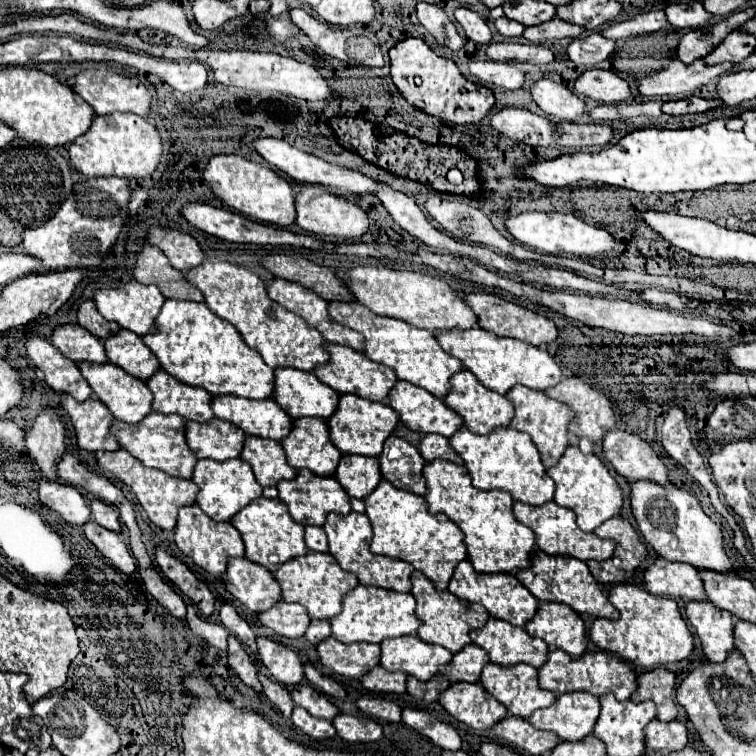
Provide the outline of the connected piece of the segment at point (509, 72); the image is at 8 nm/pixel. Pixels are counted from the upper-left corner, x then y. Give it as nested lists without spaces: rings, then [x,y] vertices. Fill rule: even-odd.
[[[477,60],[469,64],[473,76],[481,82],[495,84],[505,90],[519,90],[525,84],[525,74],[517,70],[517,66],[509,62],[495,62],[495,60]]]

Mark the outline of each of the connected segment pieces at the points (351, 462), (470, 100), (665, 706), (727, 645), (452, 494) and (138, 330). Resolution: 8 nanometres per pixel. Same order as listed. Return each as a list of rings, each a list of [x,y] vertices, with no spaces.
[[[343,454],[335,478],[349,496],[365,498],[375,490],[375,484],[379,484],[381,480],[379,460],[367,456]]]
[[[405,38],[389,50],[391,76],[405,100],[441,120],[453,124],[477,124],[495,106],[495,96],[489,88],[465,78],[457,64],[449,58],[437,56],[421,38]]]
[[[665,668],[647,670],[637,676],[637,690],[631,694],[633,702],[653,700],[657,704],[657,718],[671,722],[677,718],[677,704],[673,700],[675,674]]]
[[[709,600],[687,602],[687,620],[701,640],[703,652],[711,662],[725,660],[727,652],[733,650],[733,616],[727,610],[719,610]]]
[[[433,460],[423,468],[423,476],[427,482],[427,510],[431,514],[449,516],[465,534],[467,558],[469,562],[483,574],[487,572],[515,572],[529,566],[531,552],[535,548],[533,532],[519,524],[511,512],[513,500],[503,490],[477,490],[471,484],[471,476],[465,466]]]
[[[127,282],[119,288],[93,290],[93,300],[101,316],[139,336],[153,330],[155,316],[165,302],[159,288],[139,282]]]

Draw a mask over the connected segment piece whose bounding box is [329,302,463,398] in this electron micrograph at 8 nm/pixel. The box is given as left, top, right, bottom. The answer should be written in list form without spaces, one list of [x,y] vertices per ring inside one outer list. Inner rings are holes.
[[[329,302],[329,314],[335,322],[345,324],[353,330],[359,330],[365,338],[365,354],[369,360],[389,366],[395,370],[399,380],[407,380],[419,388],[425,388],[427,392],[431,392],[435,398],[443,398],[449,392],[449,378],[459,372],[463,366],[459,360],[455,360],[453,356],[449,356],[435,340],[435,336],[427,330],[419,330],[413,328],[411,324],[397,320],[397,318],[387,318],[387,316],[379,316],[373,314],[369,310],[369,320],[363,316],[363,312],[367,312],[363,306],[355,304],[355,302]],[[341,308],[347,308],[345,312],[341,312]]]

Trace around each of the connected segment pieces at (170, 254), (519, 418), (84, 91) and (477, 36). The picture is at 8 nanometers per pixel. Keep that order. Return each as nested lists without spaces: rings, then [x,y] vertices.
[[[151,226],[147,230],[145,240],[149,244],[161,248],[163,254],[169,258],[171,266],[175,266],[179,270],[189,270],[189,268],[201,264],[205,258],[197,240],[191,234],[181,232],[177,228]]]
[[[519,384],[513,386],[505,396],[515,406],[515,416],[509,426],[515,430],[521,430],[521,432],[527,432],[533,438],[533,444],[537,444],[537,450],[541,454],[541,462],[545,468],[555,466],[559,456],[565,452],[565,448],[569,444],[567,442],[567,424],[573,416],[571,408],[567,408],[567,404],[563,404],[559,400],[547,398],[543,392],[537,392],[527,386],[519,386]]]
[[[85,70],[73,78],[71,88],[95,110],[95,114],[133,112],[139,116],[147,116],[147,112],[149,112],[151,96],[149,96],[147,88],[141,82],[137,82],[135,78],[127,78],[127,76],[121,76],[115,72],[107,72],[107,70]]]
[[[457,8],[455,10],[455,20],[463,26],[467,38],[471,38],[477,44],[491,44],[491,30],[487,26],[487,22],[473,10],[469,8]]]

